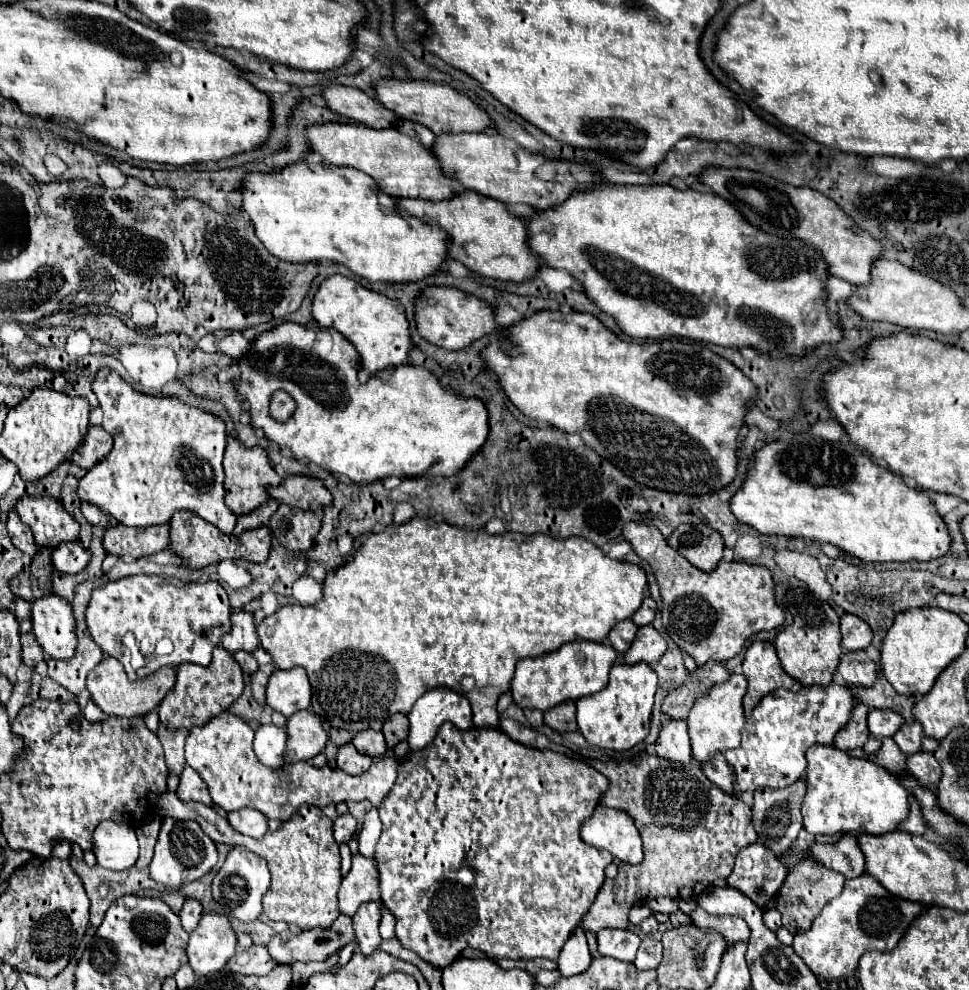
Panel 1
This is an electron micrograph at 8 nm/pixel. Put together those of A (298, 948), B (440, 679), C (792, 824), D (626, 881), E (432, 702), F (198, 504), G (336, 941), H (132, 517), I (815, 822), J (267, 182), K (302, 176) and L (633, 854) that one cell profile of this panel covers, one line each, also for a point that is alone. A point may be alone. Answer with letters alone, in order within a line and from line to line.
A G
B
C
D
E
F H
I
J K
L

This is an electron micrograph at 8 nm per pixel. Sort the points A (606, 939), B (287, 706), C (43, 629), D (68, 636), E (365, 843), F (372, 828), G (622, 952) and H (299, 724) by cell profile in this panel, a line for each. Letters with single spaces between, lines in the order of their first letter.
A G
B
C D
E F
H

